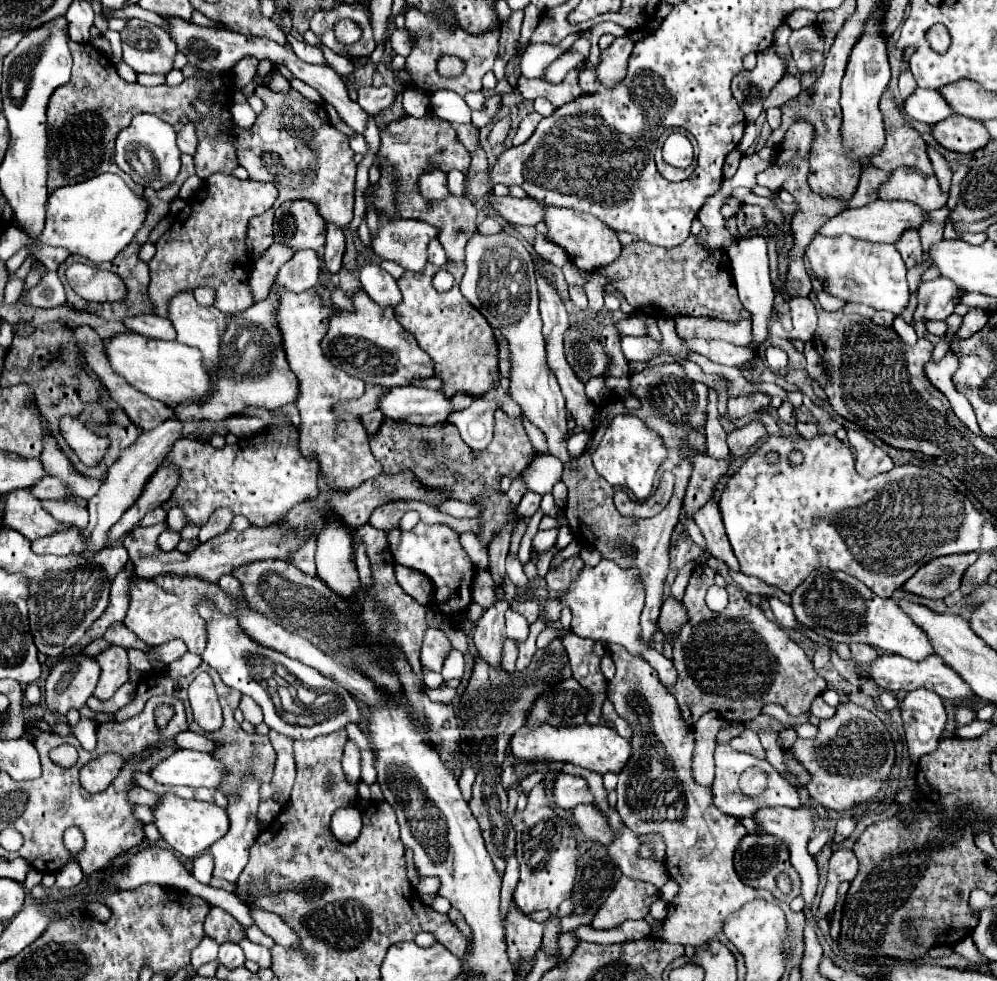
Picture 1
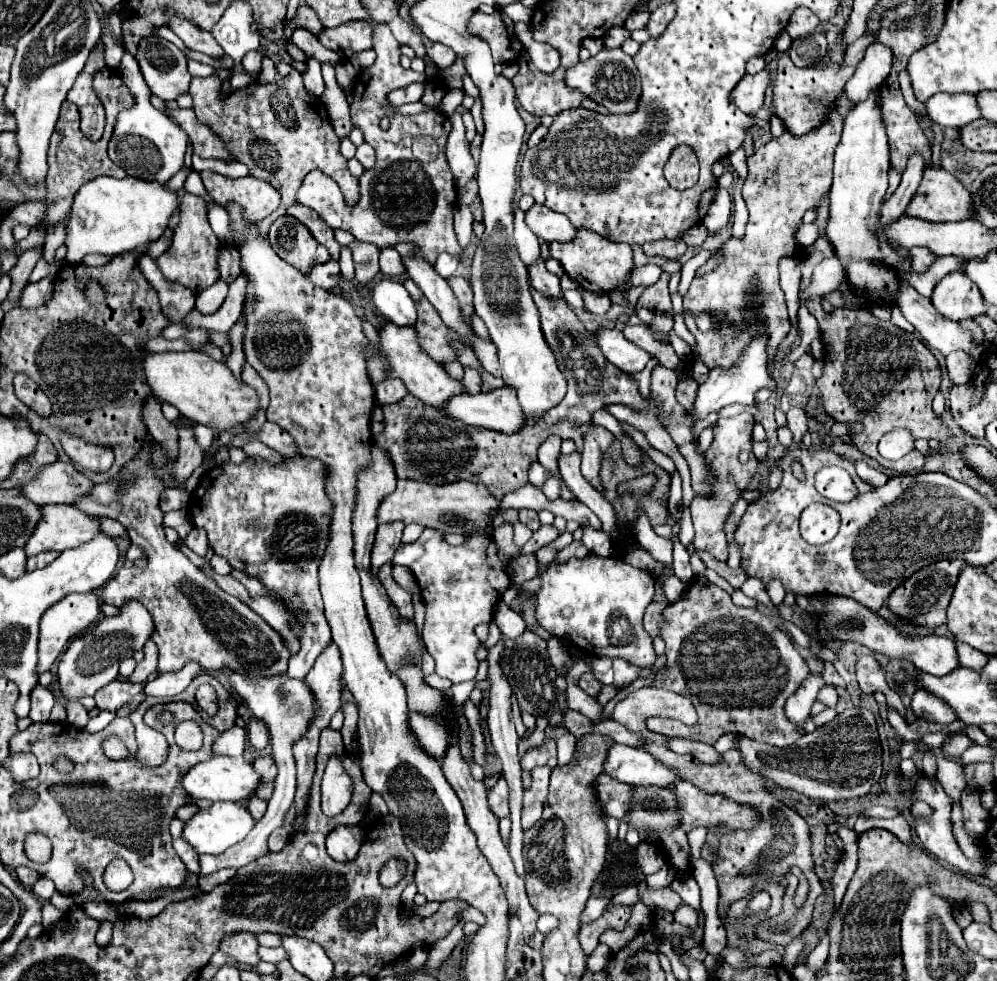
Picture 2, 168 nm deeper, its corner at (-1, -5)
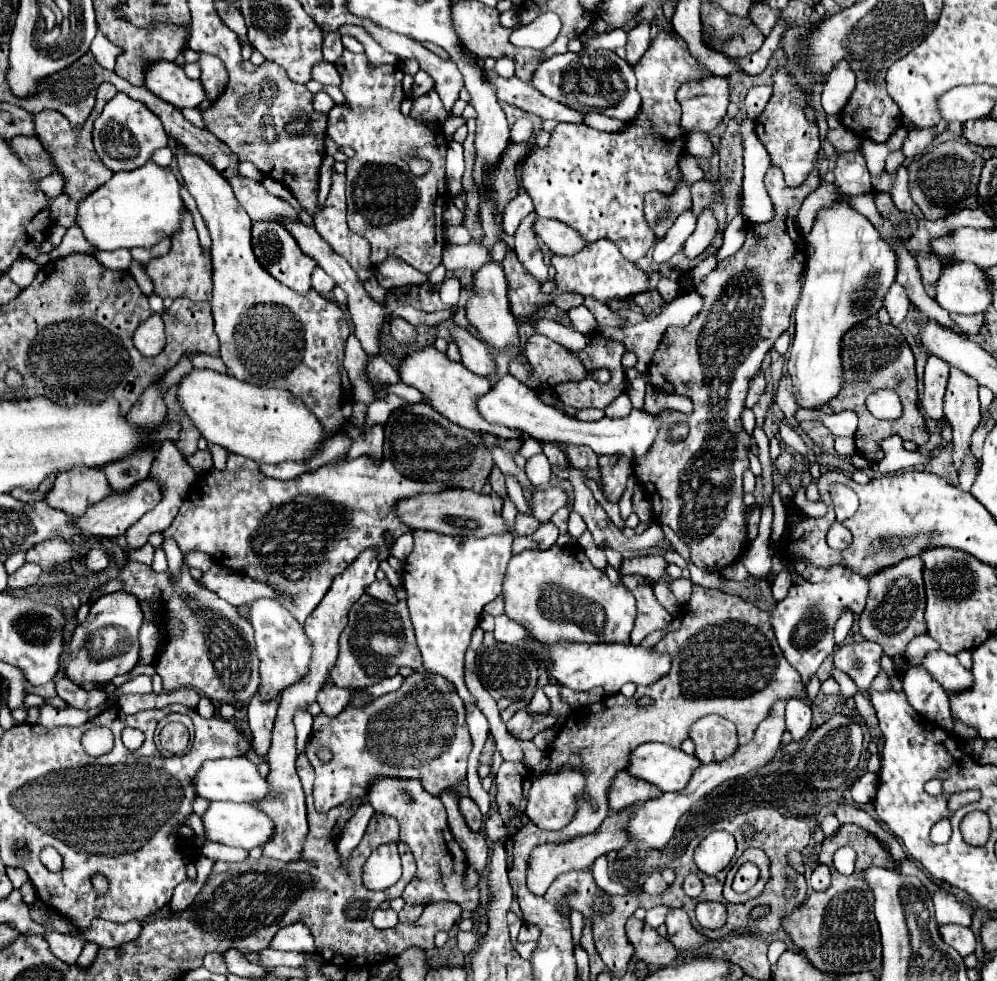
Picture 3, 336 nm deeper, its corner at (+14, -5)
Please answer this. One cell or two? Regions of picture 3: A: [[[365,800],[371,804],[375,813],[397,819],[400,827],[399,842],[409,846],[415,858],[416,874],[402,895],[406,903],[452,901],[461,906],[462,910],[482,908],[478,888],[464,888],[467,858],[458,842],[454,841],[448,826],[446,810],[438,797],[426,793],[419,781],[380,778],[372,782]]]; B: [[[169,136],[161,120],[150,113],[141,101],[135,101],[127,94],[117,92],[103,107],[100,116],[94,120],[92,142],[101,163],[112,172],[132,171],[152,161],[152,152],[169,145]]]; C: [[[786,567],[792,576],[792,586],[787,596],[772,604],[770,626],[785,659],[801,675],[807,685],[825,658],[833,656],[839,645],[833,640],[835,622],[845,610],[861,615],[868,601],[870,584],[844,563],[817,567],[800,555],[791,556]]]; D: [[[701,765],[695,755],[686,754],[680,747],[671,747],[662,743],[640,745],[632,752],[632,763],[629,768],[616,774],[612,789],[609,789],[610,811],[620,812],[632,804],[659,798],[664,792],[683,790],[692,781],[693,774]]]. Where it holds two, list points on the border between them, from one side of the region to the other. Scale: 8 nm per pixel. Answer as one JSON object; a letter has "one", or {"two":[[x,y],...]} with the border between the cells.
{"A":"one","B":"one","C":"one","D":{"two":[[626,771],[654,783],[663,792]]}}

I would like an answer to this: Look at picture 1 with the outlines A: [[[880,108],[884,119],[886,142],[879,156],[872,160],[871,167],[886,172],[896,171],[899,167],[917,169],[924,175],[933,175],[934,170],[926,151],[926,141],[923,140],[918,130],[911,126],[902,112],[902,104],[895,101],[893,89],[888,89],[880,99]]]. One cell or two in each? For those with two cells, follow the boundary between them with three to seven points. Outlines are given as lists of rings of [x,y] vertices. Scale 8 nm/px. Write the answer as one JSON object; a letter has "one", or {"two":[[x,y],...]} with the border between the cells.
{"A":"one"}

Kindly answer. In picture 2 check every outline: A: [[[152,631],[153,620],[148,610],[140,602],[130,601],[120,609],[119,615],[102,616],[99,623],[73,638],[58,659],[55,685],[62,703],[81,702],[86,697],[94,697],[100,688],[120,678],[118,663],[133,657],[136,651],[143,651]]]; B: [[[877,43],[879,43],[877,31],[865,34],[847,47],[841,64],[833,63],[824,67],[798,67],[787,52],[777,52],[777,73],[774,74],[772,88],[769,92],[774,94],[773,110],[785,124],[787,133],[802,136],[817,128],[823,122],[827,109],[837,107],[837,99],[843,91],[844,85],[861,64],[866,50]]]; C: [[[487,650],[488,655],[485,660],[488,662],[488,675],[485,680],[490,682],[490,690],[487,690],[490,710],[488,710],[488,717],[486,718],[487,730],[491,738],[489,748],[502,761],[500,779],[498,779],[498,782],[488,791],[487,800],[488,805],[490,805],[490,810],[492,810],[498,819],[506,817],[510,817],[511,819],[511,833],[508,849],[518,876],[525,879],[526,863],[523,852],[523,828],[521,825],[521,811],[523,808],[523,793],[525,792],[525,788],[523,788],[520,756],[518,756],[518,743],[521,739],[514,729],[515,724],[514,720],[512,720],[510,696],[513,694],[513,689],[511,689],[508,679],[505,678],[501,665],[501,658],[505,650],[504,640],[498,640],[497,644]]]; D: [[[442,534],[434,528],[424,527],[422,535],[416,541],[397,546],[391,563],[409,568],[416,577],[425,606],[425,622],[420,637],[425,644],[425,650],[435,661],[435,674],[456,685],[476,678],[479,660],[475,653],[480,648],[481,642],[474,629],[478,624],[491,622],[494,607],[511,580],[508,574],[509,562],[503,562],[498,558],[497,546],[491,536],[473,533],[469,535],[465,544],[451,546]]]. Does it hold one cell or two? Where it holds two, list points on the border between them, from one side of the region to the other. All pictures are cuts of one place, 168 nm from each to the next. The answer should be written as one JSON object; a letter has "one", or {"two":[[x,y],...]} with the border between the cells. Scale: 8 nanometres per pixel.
{"A":"one","B":"one","C":{"two":[[501,774],[509,788],[509,816]]},"D":"one"}

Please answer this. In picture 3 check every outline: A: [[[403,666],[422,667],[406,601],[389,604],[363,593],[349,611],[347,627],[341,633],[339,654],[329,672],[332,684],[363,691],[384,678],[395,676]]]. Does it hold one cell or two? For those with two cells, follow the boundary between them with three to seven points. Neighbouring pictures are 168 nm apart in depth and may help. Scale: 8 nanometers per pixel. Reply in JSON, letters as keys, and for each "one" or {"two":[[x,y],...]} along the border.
{"A":"one"}

